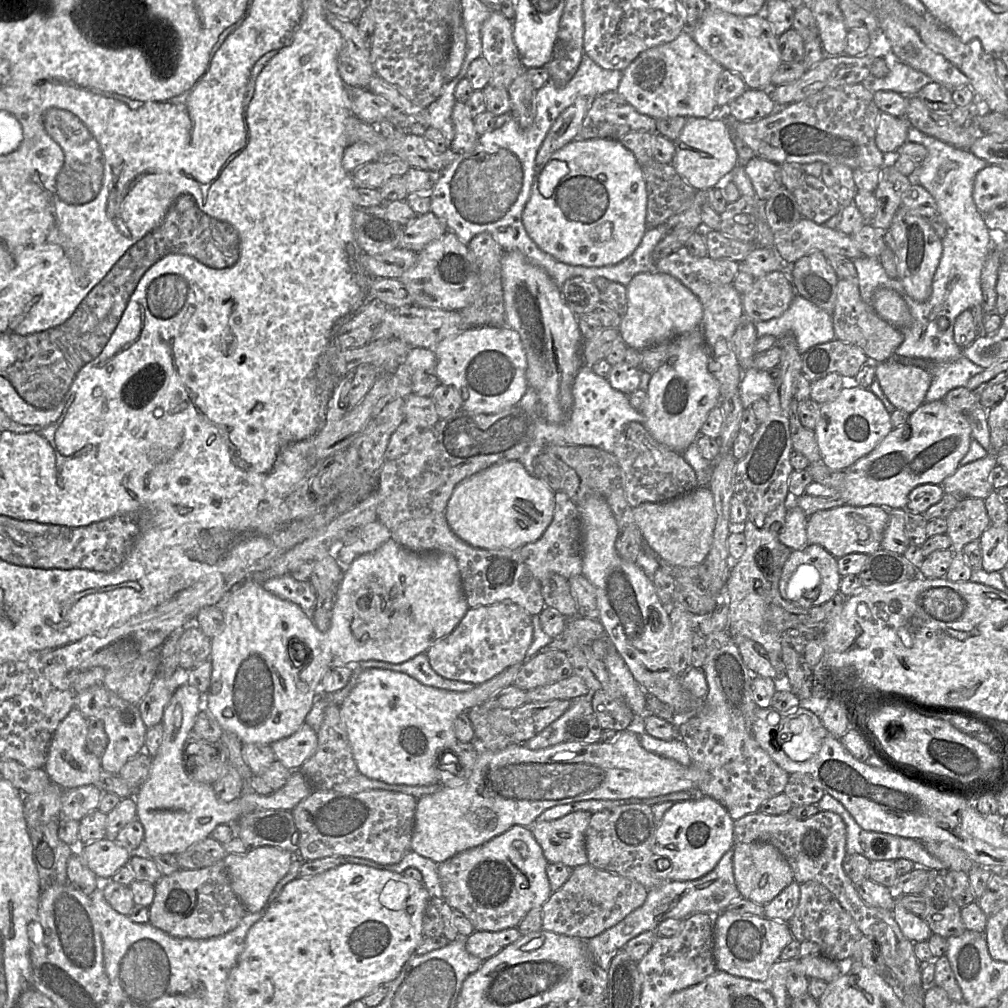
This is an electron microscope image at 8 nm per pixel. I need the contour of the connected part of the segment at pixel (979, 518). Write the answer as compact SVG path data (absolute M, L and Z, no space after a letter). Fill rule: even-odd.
M980 498L960 499L945 520L954 553L962 552L966 544L979 540L991 524L984 500Z

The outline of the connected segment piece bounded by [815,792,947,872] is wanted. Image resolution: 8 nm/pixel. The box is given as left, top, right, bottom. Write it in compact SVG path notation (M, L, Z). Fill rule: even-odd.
M825 792L822 798L815 805L817 805L820 811L825 810L834 812L843 819L846 825L846 854L860 854L870 861L896 861L897 859L903 858L912 861L916 866L923 867L928 870L936 870L938 872L947 871L944 864L936 857L932 856L918 840L863 830L853 819L847 809L828 793Z

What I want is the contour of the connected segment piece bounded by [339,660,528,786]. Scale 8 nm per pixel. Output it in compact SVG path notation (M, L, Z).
M528 660L516 663L490 680L468 691L455 692L423 685L406 673L383 669L363 669L356 684L339 706L358 770L364 776L388 784L426 786L437 784L436 766L440 756L457 742L455 719L463 712L486 702L496 692L512 685L517 673Z

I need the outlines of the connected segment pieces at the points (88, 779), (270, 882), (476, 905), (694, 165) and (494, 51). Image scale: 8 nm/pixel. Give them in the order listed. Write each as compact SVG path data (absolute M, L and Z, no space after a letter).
M75 706L60 722L55 730L47 751L43 769L51 783L55 783L63 790L94 784L102 771L101 758L87 748L88 719Z
M274 846L248 849L242 854L227 854L224 858L231 887L248 913L259 912L277 883L288 873L293 853Z
M520 825L512 826L488 842L460 852L437 864L443 900L452 909L463 913L475 931L497 932L507 928L516 928L531 909L542 907L552 893L546 875L547 863L530 828Z
M719 115L711 117L686 117L679 136L673 141L675 155L672 166L687 183L697 190L710 190L738 164L735 145L730 137L730 125Z
M493 9L481 26L481 56L492 68L489 85L509 88L513 80L527 70L521 63L513 37L513 21L499 9Z

